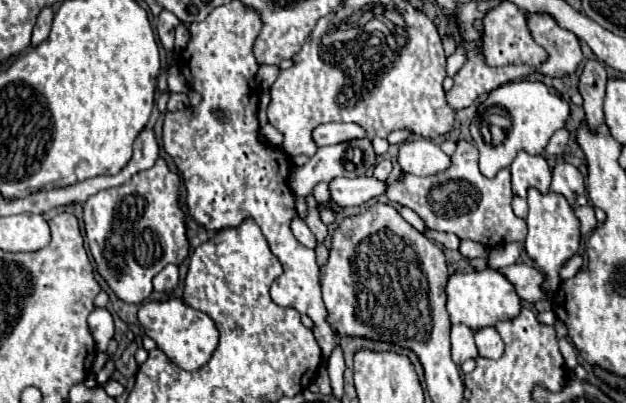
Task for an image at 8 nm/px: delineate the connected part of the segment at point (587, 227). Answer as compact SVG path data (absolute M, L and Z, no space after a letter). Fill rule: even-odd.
M587 205L587 207L575 207L575 215L581 221L581 233L583 235L591 233L597 227L597 219L595 219L595 213L593 213L591 205Z

